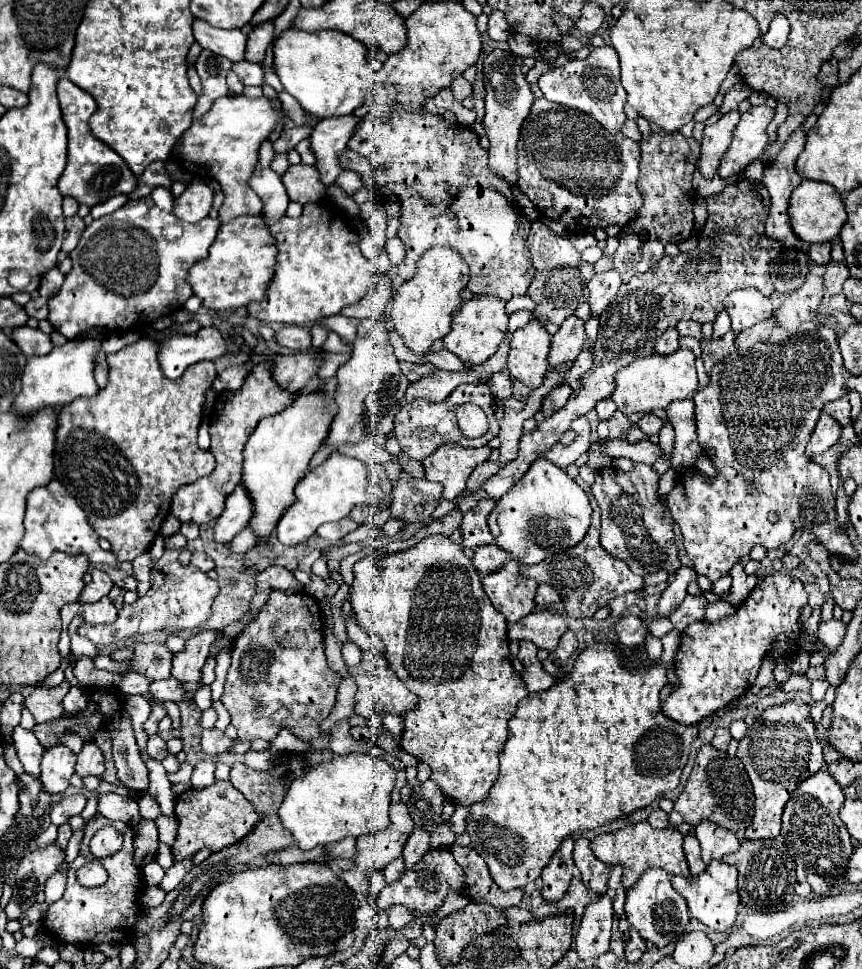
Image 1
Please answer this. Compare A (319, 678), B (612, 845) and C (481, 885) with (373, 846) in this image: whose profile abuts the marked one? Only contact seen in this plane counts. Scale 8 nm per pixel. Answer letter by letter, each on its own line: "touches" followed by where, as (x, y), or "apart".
A: apart
B: apart
C: apart

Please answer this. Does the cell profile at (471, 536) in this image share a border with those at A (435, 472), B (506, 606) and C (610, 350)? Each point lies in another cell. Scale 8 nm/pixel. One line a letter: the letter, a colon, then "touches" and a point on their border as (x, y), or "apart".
A: apart
B: apart
C: touches (478, 500)

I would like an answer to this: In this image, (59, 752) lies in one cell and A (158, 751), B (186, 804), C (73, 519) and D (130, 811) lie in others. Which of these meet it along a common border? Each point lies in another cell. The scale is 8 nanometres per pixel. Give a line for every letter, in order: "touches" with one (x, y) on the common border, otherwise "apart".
A: apart
B: apart
C: apart
D: apart

